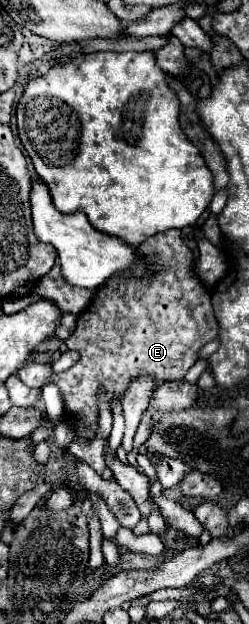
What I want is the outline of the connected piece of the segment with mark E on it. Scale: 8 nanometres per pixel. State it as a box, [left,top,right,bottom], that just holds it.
[17,230,219,428]

